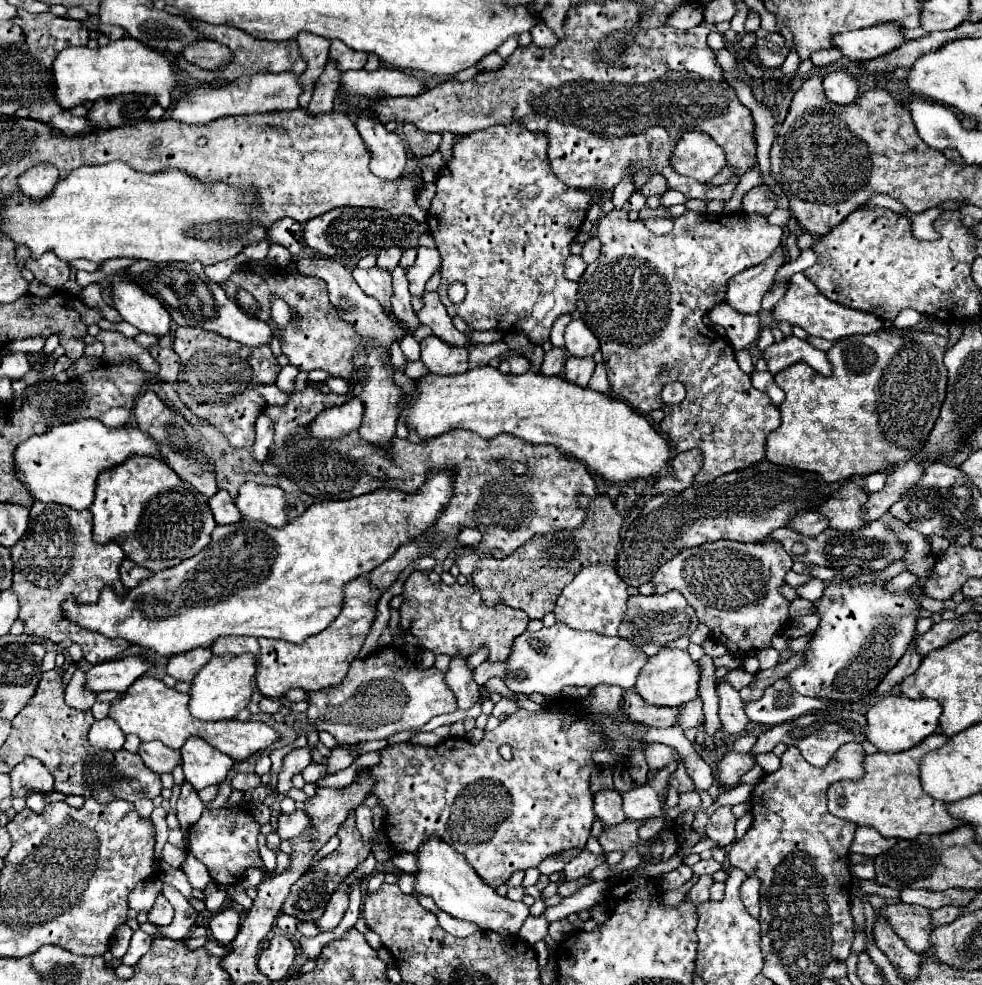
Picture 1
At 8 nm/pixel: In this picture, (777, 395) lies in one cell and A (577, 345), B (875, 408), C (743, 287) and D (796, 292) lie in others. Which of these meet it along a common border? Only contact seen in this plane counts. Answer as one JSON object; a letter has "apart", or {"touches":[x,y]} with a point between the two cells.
{"A":"apart","B":{"touches":[780,388]},"C":"apart","D":"apart"}

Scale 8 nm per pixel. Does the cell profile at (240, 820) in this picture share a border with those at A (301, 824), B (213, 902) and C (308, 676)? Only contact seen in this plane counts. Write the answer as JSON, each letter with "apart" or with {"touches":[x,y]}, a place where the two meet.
{"A":"apart","B":{"touches":[218,883]},"C":"apart"}

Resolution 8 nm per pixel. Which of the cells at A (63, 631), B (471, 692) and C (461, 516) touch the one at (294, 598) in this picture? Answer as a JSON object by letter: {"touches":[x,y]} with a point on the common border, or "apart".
{"A":{"touches":[94,603]},"B":"apart","C":{"touches":[405,491]}}

